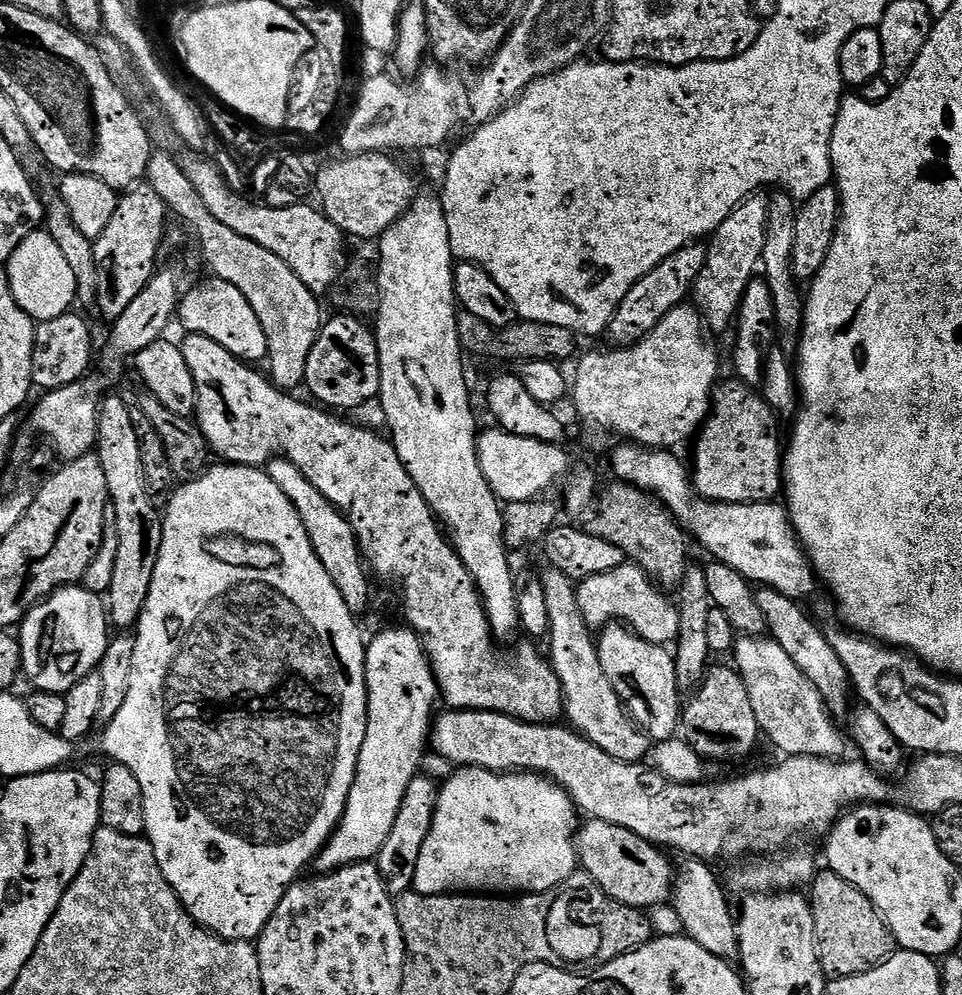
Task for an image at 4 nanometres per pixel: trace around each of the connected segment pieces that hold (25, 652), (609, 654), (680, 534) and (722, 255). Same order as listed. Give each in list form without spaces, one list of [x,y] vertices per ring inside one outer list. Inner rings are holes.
[[[82,586],[58,588],[28,611],[18,625],[23,675],[41,692],[66,693],[99,669],[108,649],[110,625],[106,604]]]
[[[620,622],[599,633],[598,647],[602,670],[606,670],[606,678],[610,678],[610,686],[620,695],[629,716],[637,722],[648,720],[646,731],[653,741],[673,739],[682,724],[682,689],[676,682],[673,653],[663,644],[646,642]]]
[[[612,482],[605,492],[603,489],[599,493],[595,514],[590,524],[595,536],[606,538],[606,542],[614,542],[614,546],[618,546],[618,550],[622,550],[631,563],[639,566],[653,584],[664,590],[679,589],[689,559],[689,537],[663,502],[652,493],[635,488],[633,484]]]
[[[764,194],[749,196],[710,237],[706,266],[702,266],[702,274],[698,274],[696,279],[694,304],[702,313],[705,325],[713,333],[724,332],[727,328],[729,331],[733,327],[740,303],[746,294],[746,286],[761,267],[766,242],[768,201],[769,197]]]

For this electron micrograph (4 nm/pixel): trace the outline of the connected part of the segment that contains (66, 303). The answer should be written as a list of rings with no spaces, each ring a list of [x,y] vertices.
[[[46,230],[31,232],[18,246],[18,250],[14,250],[8,263],[8,281],[16,301],[33,322],[58,318],[73,311],[75,304],[72,303],[78,300],[76,279],[70,271],[70,265],[66,263],[58,242],[54,242]]]

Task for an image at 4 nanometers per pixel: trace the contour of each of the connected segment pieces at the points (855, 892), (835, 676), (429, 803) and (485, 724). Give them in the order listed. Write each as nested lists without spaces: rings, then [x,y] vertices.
[[[820,870],[810,885],[810,899],[825,977],[857,976],[877,968],[892,955],[892,932],[879,910],[872,905],[870,898],[866,898],[866,894],[862,894],[862,890],[858,890],[858,886],[846,882],[846,878],[831,870]]]
[[[761,587],[756,593],[756,601],[768,623],[767,635],[771,639],[777,640],[782,646],[782,650],[786,650],[786,654],[790,654],[790,658],[794,658],[794,666],[798,666],[798,670],[802,670],[802,674],[806,674],[806,678],[810,678],[810,682],[814,682],[814,686],[818,690],[818,694],[822,694],[829,712],[833,717],[840,718],[844,707],[846,707],[845,712],[849,707],[850,681],[846,666],[842,666],[842,658],[838,658],[838,654],[834,654],[834,646],[830,646],[827,631],[823,627],[820,629],[800,609],[803,607],[797,601],[786,598],[778,590]]]
[[[418,774],[410,786],[406,786],[402,806],[398,806],[398,818],[394,818],[394,826],[390,826],[390,834],[386,842],[382,842],[382,850],[374,861],[386,890],[394,898],[412,888],[414,870],[418,870],[418,857],[422,854],[422,845],[426,843],[426,834],[430,834],[437,802],[438,784],[430,777]]]
[[[473,708],[444,710],[441,716],[439,713],[432,721],[430,748],[448,759],[453,766],[462,768],[485,768],[491,772],[539,772],[565,788],[585,817],[622,826],[638,834],[638,838],[668,850],[681,848],[685,857],[705,862],[728,860],[731,856],[744,856],[747,852],[772,854],[775,848],[787,849],[787,844],[803,832],[812,831],[820,838],[827,837],[832,825],[845,810],[862,804],[883,804],[889,799],[889,781],[860,758],[831,760],[817,756],[789,756],[781,759],[781,764],[773,768],[764,768],[761,772],[752,772],[741,780],[728,780],[725,784],[674,784],[655,770],[647,772],[643,763],[627,764],[610,758],[606,750],[594,746],[594,742],[579,732],[568,726],[560,726],[556,722],[531,724],[501,712],[483,712]]]

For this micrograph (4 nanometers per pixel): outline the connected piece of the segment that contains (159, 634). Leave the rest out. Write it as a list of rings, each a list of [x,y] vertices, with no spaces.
[[[216,462],[195,478],[181,484],[184,485],[180,489],[177,487],[171,493],[173,496],[172,501],[168,504],[168,509],[165,507],[162,512],[164,522],[162,546],[158,550],[158,562],[154,566],[154,578],[150,582],[150,594],[146,598],[146,606],[140,615],[139,624],[134,629],[136,645],[134,646],[134,670],[130,674],[130,690],[126,690],[126,702],[122,702],[122,710],[118,710],[118,714],[114,714],[114,718],[108,724],[103,725],[104,737],[100,740],[100,748],[106,755],[112,756],[108,758],[111,758],[115,763],[130,766],[130,770],[134,770],[134,778],[138,778],[144,795],[144,809],[146,810],[144,831],[146,838],[152,844],[154,858],[158,858],[158,866],[162,866],[162,874],[166,878],[166,882],[170,882],[174,894],[178,894],[184,909],[196,919],[196,923],[216,936],[221,936],[223,940],[252,942],[259,937],[260,932],[266,926],[266,922],[270,922],[270,918],[274,914],[278,902],[282,902],[286,890],[301,879],[303,872],[300,871],[307,864],[309,867],[315,861],[318,853],[324,849],[328,839],[332,837],[333,830],[340,825],[340,820],[344,817],[344,807],[356,777],[358,754],[362,750],[362,742],[368,725],[368,683],[364,677],[366,636],[360,633],[360,628],[356,625],[359,624],[357,617],[353,616],[352,611],[346,606],[346,602],[342,602],[342,594],[338,594],[338,586],[334,586],[334,582],[330,582],[330,574],[326,574],[322,562],[318,562],[318,554],[314,552],[314,546],[310,544],[310,534],[306,534],[306,526],[302,524],[298,510],[294,510],[290,498],[286,498],[286,494],[282,494],[282,490],[278,490],[278,486],[270,479],[263,467]]]

